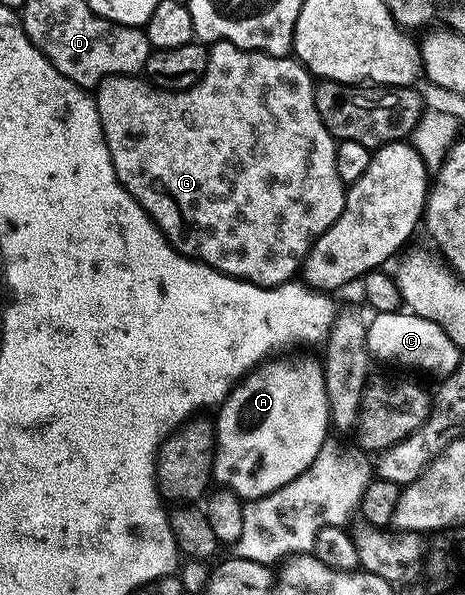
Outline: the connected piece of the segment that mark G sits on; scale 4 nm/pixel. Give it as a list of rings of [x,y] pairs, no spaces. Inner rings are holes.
[[[220,41],[210,44],[205,73],[189,89],[163,91],[143,77],[111,75],[94,88],[93,94],[105,141],[109,145],[109,157],[123,188],[145,208],[148,217],[163,230],[165,238],[181,254],[192,256],[215,271],[243,279],[246,283],[255,283],[258,287],[279,287],[282,283],[292,282],[317,237],[321,237],[321,233],[325,233],[325,229],[329,229],[329,225],[341,217],[345,184],[341,177],[337,177],[337,141],[329,129],[325,129],[321,113],[317,113],[315,83],[311,72],[294,57],[266,55],[264,51],[242,51],[237,45]]]

